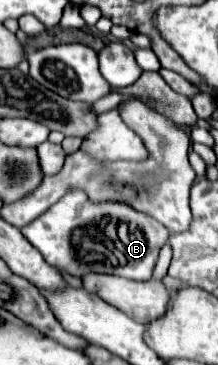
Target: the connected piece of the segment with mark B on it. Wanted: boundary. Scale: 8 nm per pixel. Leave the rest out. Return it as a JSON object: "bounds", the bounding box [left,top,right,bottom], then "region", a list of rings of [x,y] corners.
{"bounds":[21,190,169,280],"region":[[[69,190],[57,204],[53,204],[45,214],[37,216],[33,222],[21,228],[23,236],[41,252],[45,262],[55,268],[61,268],[77,278],[87,272],[99,274],[115,274],[129,280],[149,280],[153,274],[153,266],[157,262],[161,246],[169,238],[169,230],[157,222],[155,218],[141,214],[133,206],[125,202],[91,202],[83,190]]]}

